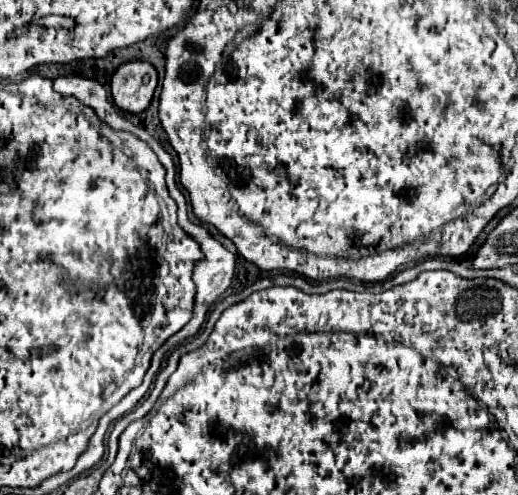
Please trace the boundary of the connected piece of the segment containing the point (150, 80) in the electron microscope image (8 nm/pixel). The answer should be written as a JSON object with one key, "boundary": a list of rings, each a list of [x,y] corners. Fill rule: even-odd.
{"boundary":[[[148,61],[122,63],[110,79],[114,103],[130,113],[142,113],[150,105],[156,85],[158,73]]]}

